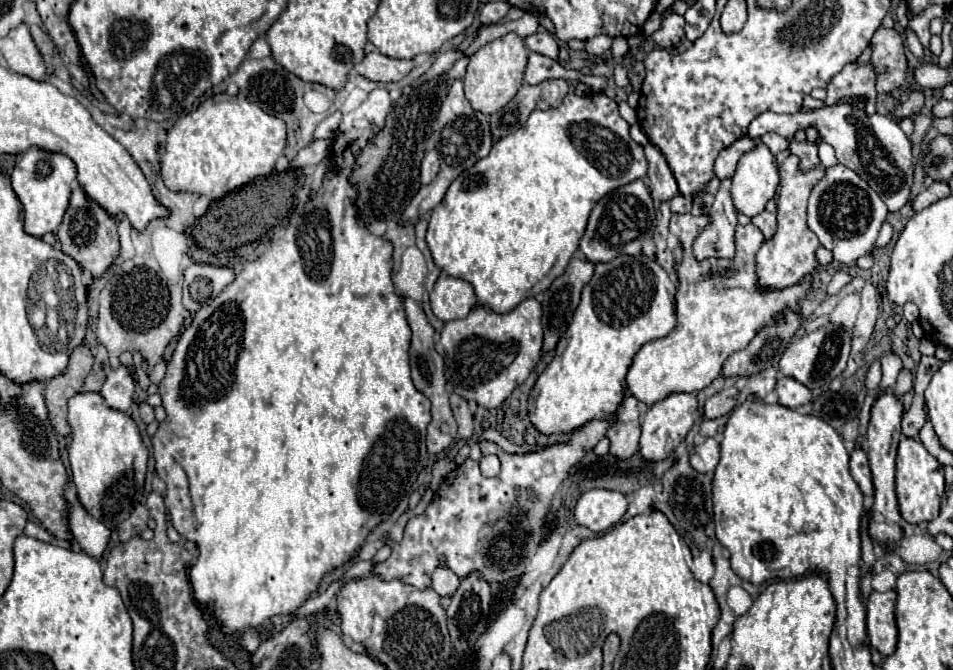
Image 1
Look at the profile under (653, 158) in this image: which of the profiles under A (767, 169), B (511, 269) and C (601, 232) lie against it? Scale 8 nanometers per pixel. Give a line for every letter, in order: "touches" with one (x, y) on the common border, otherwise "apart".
A: apart
B: touches (645, 160)
C: touches (652, 199)

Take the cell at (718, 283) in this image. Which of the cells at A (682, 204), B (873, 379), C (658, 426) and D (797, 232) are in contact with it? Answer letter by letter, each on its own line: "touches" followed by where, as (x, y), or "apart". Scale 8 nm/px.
A: touches (681, 214)
B: apart
C: touches (668, 396)
D: touches (775, 289)

